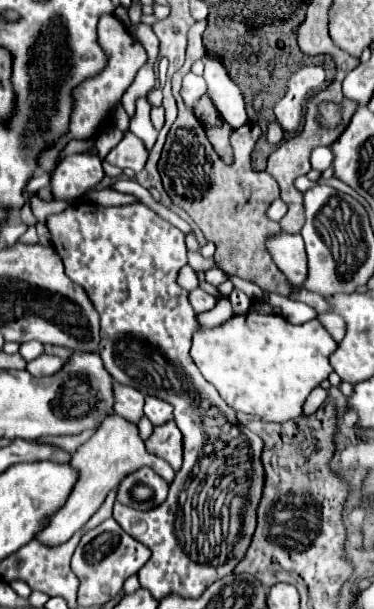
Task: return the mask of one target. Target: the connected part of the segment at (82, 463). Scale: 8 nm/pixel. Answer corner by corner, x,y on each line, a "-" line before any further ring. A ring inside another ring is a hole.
116,413
106,415
102,419
96,433
72,455
72,465
80,471
78,483
74,485
66,505
52,517
48,527
44,527
36,537
38,541
46,541
46,545
66,543
100,509
100,505
106,499
106,495
110,493
110,489
120,485
120,481
126,475
134,473
136,469
146,465
146,467
152,467
168,483
174,479
174,469
170,469
170,465
164,459
146,451
146,445
144,445
144,439
138,433
138,427
134,423
130,423
128,419
116,415

